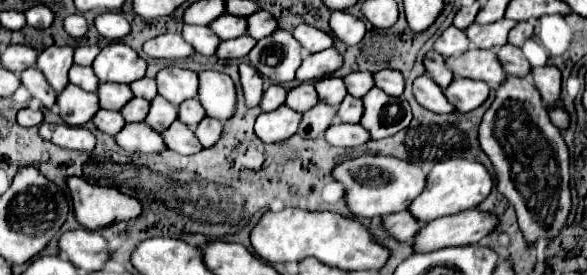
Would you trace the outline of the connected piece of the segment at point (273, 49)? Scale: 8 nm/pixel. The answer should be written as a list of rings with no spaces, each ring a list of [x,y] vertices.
[[[277,28],[271,36],[257,40],[247,58],[263,76],[279,84],[291,82],[295,78],[295,70],[301,64],[301,44],[289,30]]]

